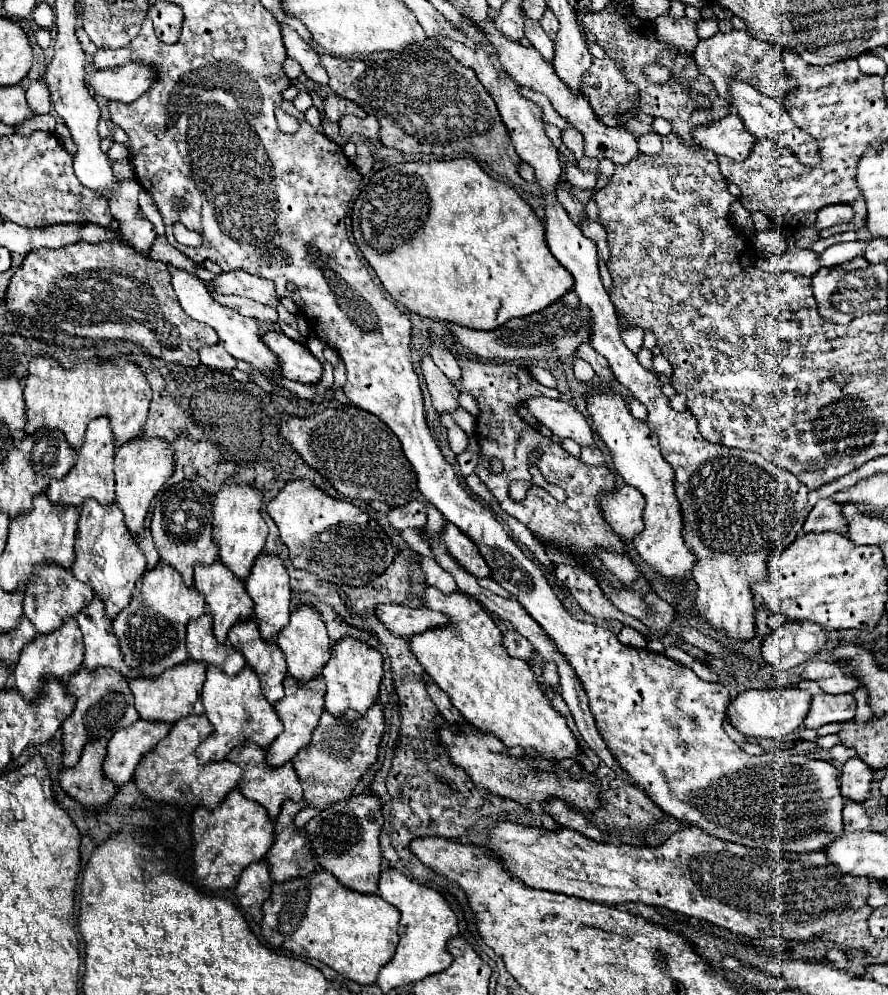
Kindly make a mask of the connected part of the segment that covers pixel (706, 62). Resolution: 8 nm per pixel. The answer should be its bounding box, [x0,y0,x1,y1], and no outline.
[694,31,792,101]

